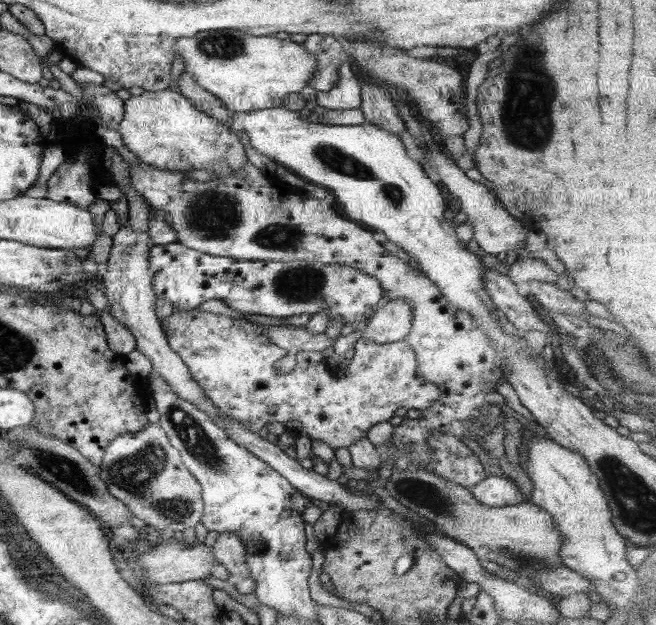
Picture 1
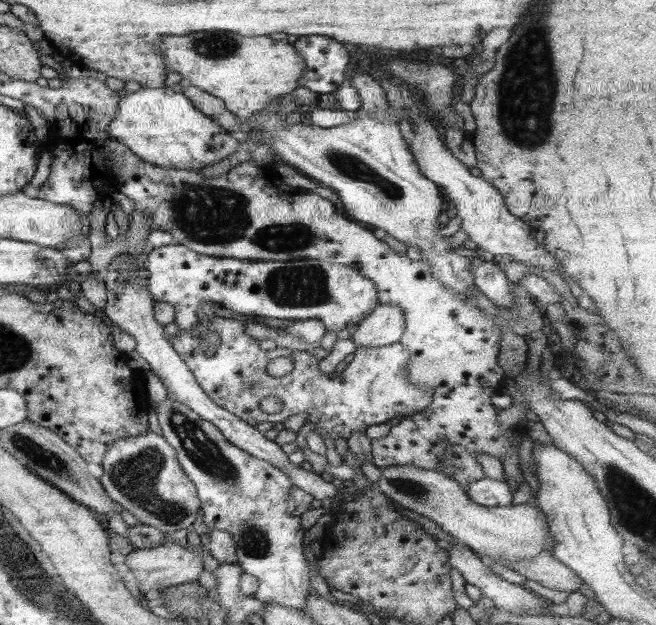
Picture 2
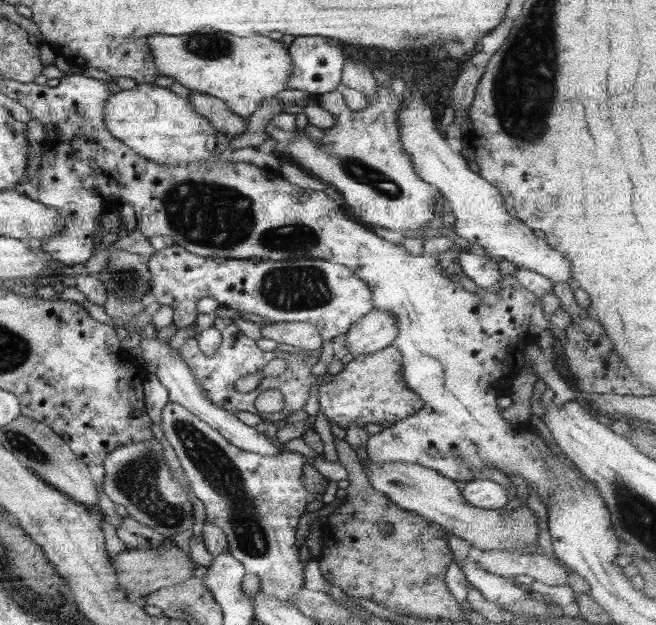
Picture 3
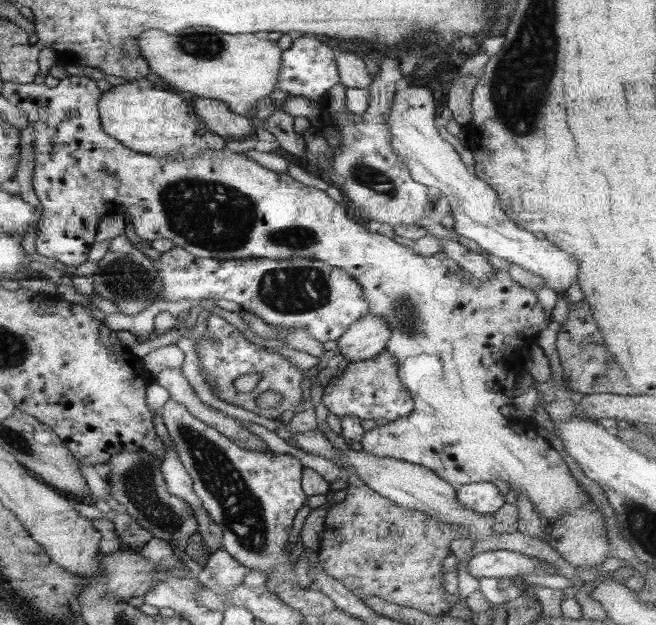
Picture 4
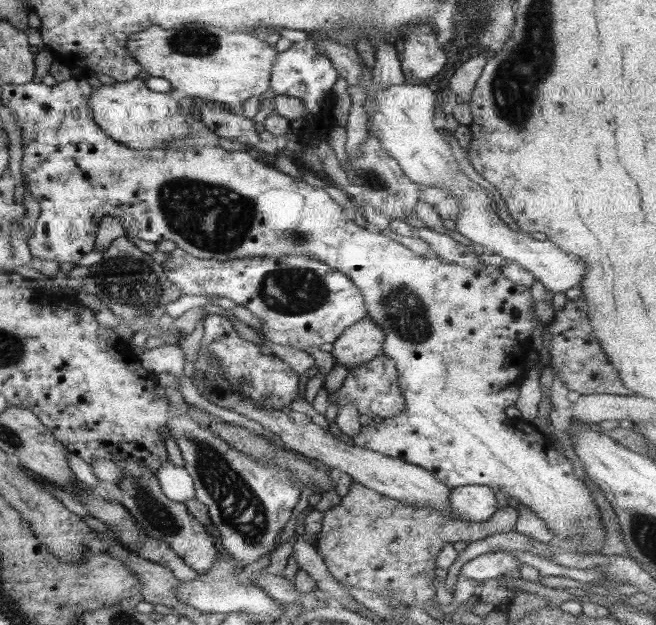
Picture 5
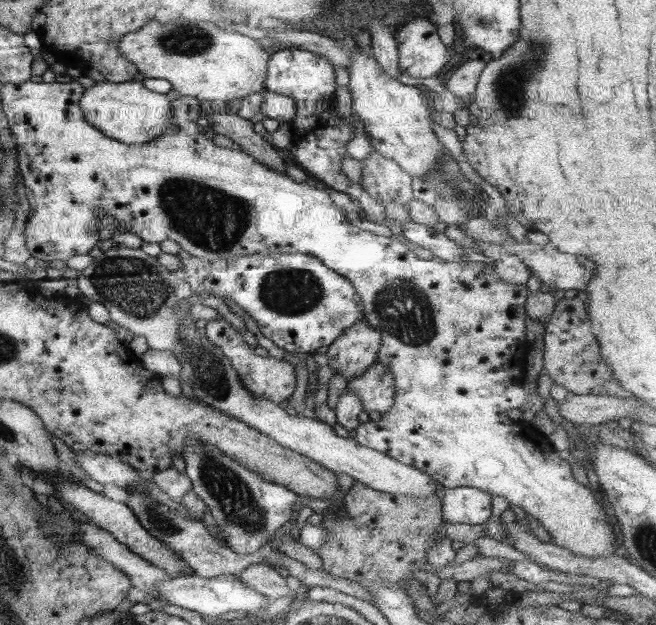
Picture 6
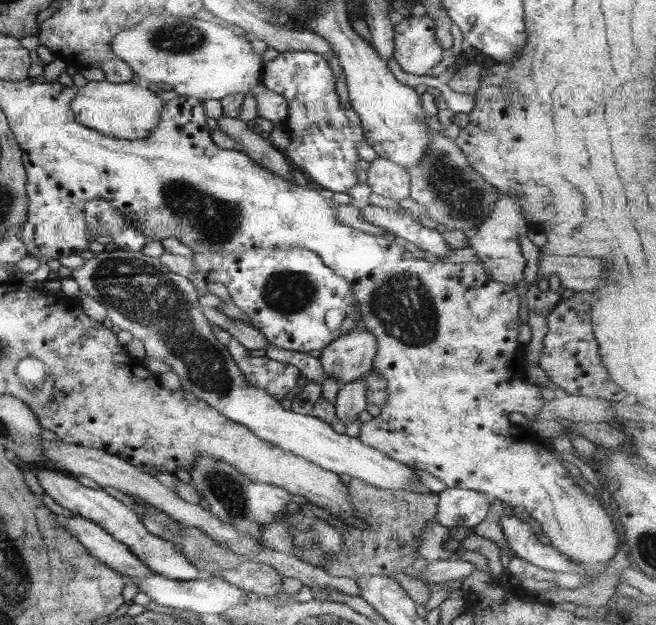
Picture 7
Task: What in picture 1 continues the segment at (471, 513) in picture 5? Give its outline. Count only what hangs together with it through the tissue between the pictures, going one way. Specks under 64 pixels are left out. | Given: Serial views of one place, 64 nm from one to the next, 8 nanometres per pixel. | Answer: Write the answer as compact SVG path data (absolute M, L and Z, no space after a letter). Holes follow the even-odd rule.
M488 475L471 491L474 498L486 506L514 506L527 501L519 484L507 476Z

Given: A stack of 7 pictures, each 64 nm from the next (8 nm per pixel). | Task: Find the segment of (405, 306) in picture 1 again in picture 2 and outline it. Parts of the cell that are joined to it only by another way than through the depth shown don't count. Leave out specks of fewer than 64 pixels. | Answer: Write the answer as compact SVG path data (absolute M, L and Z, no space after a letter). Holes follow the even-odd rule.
M378 304L366 319L352 328L350 339L358 347L380 348L397 344L404 335L404 311Z

